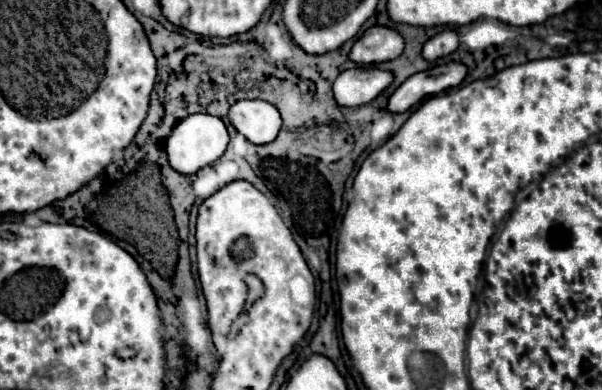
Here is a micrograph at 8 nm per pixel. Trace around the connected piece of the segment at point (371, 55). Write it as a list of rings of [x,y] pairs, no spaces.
[[[372,26],[360,36],[360,40],[354,42],[350,50],[350,60],[356,64],[380,64],[398,58],[402,50],[404,40],[396,30]]]

